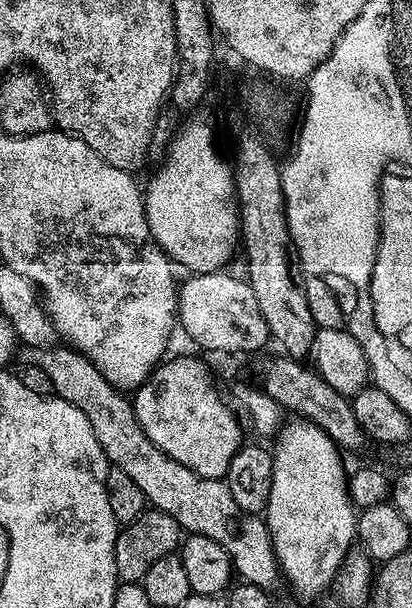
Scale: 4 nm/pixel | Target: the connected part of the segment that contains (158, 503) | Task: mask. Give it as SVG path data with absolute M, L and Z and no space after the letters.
M50 346L48 348L22 347L22 356L26 365L33 365L43 370L50 378L52 391L61 399L71 402L79 410L83 410L87 422L91 422L91 430L95 430L95 438L99 438L99 446L103 446L103 454L109 459L112 467L124 470L139 490L143 490L146 501L156 511L175 518L175 522L186 533L203 538L211 538L211 542L219 542L233 563L233 571L244 583L254 584L266 590L282 587L281 568L277 565L277 555L271 542L269 528L260 515L250 514L235 506L235 498L231 498L231 490L224 480L212 480L195 474L187 466L175 462L147 434L143 434L143 426L139 426L139 418L135 418L132 399L122 389L117 388L80 352L68 347Z

